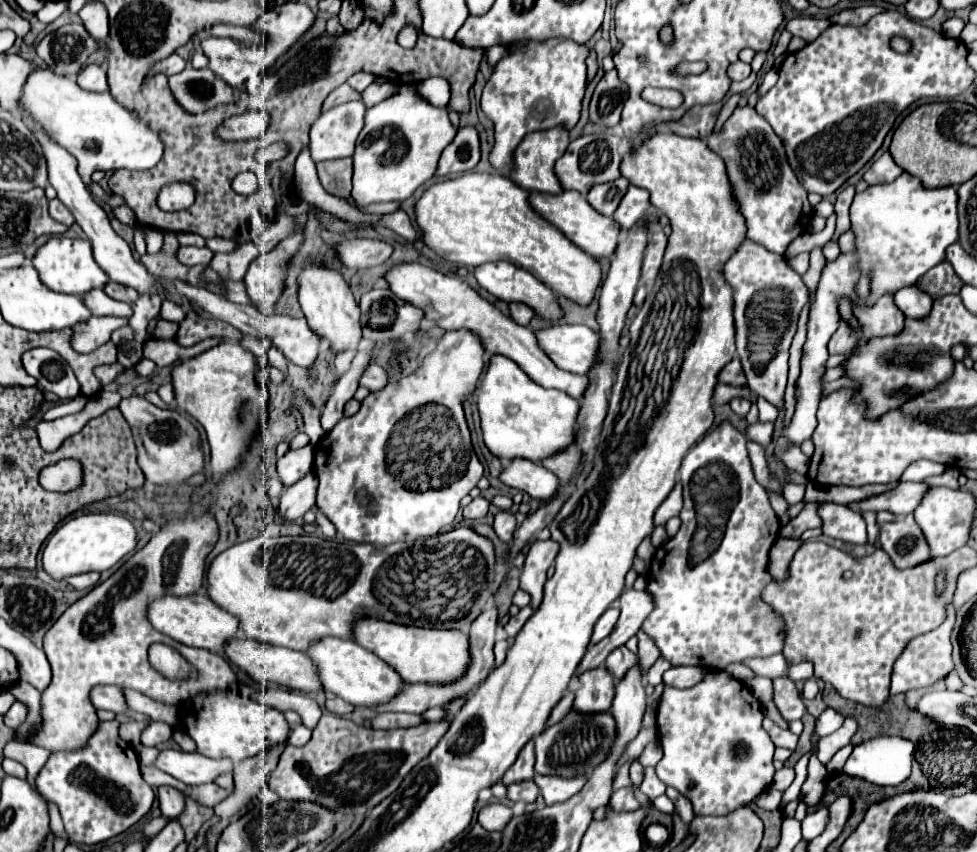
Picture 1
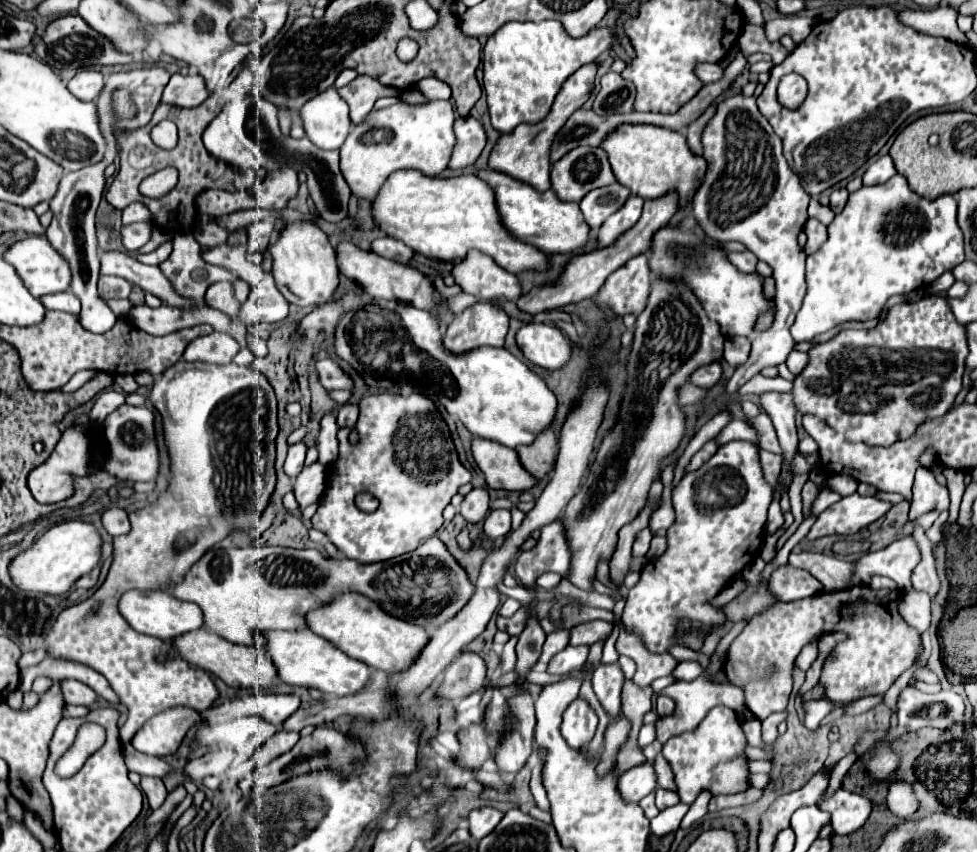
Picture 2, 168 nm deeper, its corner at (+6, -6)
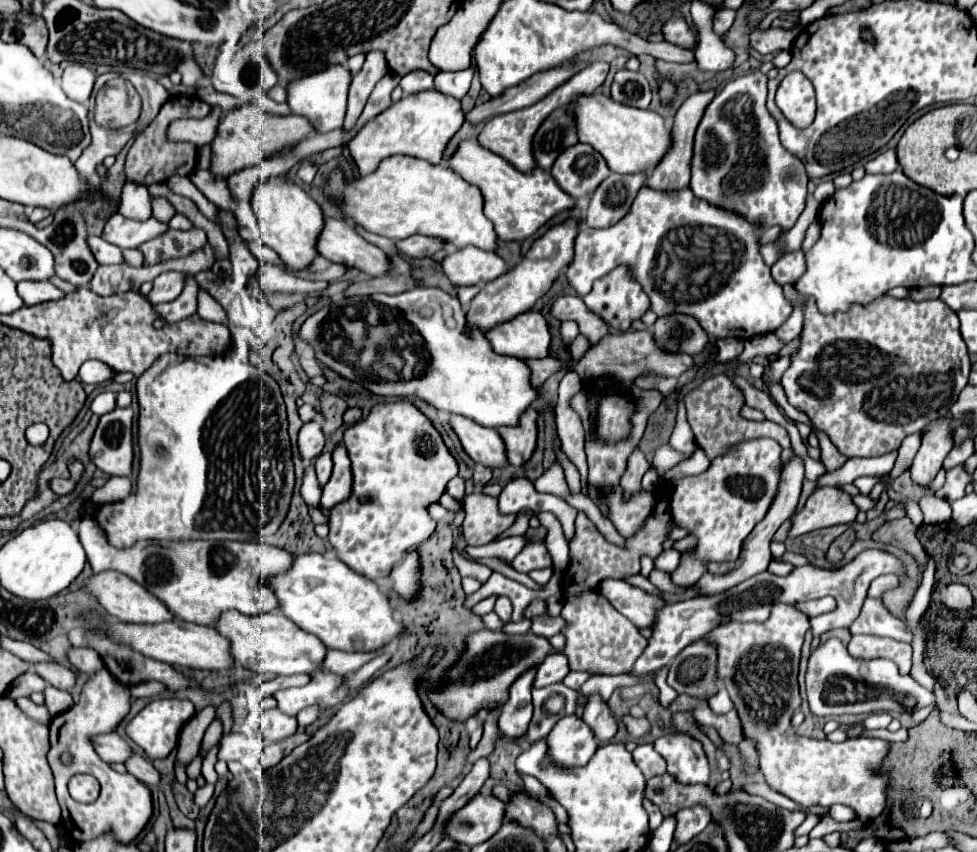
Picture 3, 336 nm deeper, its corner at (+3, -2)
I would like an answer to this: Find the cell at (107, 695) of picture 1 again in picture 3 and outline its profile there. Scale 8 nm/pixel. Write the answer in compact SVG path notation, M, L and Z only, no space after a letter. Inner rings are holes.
M49 661L49 663L37 663L35 673L39 677L43 677L47 683L51 683L53 687L57 687L57 689L69 691L75 685L75 675L67 667L59 665L59 663L53 663L53 661Z

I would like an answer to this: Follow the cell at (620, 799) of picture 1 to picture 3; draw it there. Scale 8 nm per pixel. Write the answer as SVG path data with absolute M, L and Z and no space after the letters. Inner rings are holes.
M651 741L639 743L633 751L633 759L635 759L637 767L641 769L641 773L645 775L645 779L665 773L665 759L655 751Z

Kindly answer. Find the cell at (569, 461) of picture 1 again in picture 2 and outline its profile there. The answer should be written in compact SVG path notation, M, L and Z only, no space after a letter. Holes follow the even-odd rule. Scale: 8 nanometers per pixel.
M552 429L542 431L542 435L536 437L536 441L528 447L518 447L520 461L528 473L532 473L536 479L544 479L556 463L558 455L558 437Z

